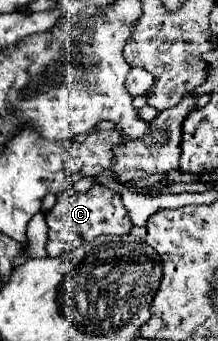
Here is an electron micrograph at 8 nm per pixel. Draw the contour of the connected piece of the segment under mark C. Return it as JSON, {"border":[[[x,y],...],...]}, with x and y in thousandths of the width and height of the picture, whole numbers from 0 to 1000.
{"border":[[[422,545],[404,563],[358,569],[339,557],[303,557],[266,575],[257,604],[220,622],[220,710],[211,739],[239,757],[284,751],[312,733],[358,727],[450,692],[569,692],[596,680],[606,651],[587,616],[560,598],[550,563],[486,545]]]}

